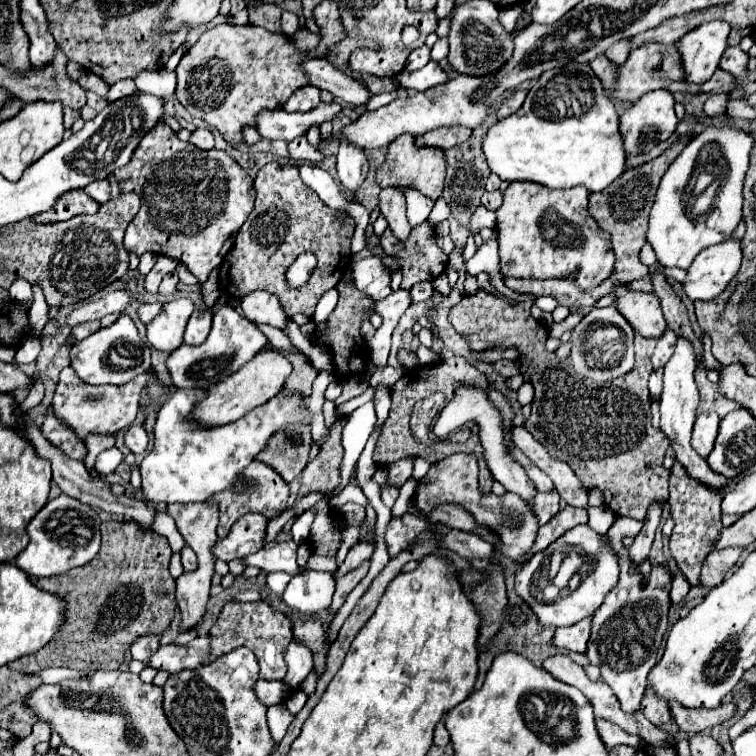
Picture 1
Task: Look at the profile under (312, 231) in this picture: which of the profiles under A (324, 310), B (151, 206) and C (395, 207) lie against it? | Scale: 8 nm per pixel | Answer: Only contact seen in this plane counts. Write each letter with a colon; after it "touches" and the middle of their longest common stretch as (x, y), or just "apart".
A: touches (319, 299)
B: touches (253, 205)
C: apart

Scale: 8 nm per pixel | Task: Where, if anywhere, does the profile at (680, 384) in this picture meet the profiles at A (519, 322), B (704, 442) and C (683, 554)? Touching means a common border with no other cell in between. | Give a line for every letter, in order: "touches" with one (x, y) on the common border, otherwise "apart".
A: touches (665, 436)
B: touches (691, 443)
C: touches (698, 480)

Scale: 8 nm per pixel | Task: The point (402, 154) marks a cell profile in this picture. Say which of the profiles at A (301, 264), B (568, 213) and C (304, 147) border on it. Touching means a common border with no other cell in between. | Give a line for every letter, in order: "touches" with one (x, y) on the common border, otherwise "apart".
A: apart
B: apart
C: apart

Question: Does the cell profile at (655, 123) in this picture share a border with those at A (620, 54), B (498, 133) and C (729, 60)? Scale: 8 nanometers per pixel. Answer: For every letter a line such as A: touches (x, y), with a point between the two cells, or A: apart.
A: apart
B: touches (620, 136)
C: apart

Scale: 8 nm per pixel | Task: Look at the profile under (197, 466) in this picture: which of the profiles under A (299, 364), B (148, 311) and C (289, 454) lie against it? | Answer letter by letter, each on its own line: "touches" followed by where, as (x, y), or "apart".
A: touches (295, 393)
B: apart
C: touches (267, 441)

